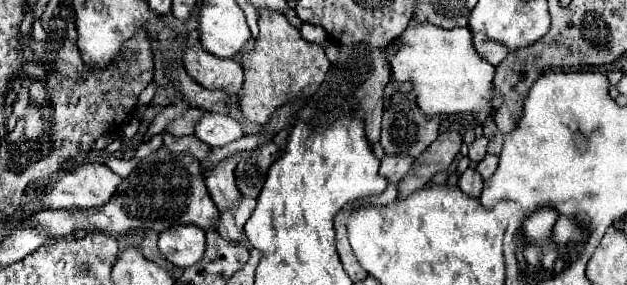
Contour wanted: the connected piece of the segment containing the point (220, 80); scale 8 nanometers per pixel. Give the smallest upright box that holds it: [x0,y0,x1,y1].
[183,31,243,95]

